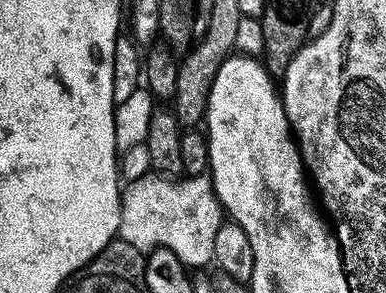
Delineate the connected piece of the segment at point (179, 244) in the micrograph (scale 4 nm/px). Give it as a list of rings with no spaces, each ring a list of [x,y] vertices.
[[[207,172],[188,175],[179,181],[148,174],[126,183],[122,189],[118,237],[144,254],[158,248],[167,249],[188,269],[199,270],[214,261],[215,235],[224,216],[214,194],[214,182]]]

